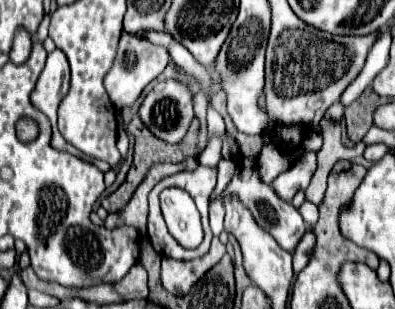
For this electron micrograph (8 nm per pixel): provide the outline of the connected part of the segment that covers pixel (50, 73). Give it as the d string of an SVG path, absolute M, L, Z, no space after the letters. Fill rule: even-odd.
M53 50L47 56L45 68L43 68L43 72L41 72L39 80L37 80L37 86L35 86L35 108L39 108L43 114L49 116L51 126L53 126L51 144L55 148L71 152L73 156L79 156L81 160L95 164L103 173L106 173L111 169L107 162L95 160L77 150L77 148L71 148L71 144L67 144L67 140L63 140L61 132L57 130L57 106L59 106L61 98L67 94L69 86L70 68L69 64L67 64L67 58L63 56L61 50Z

